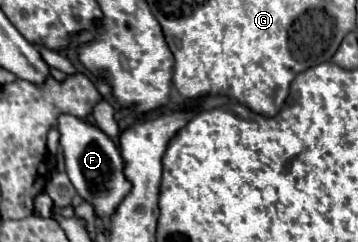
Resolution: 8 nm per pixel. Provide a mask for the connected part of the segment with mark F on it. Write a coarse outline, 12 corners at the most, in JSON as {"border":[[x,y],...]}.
{"border":[[68,113],[58,131],[68,179],[108,223],[132,183],[120,147]]}

